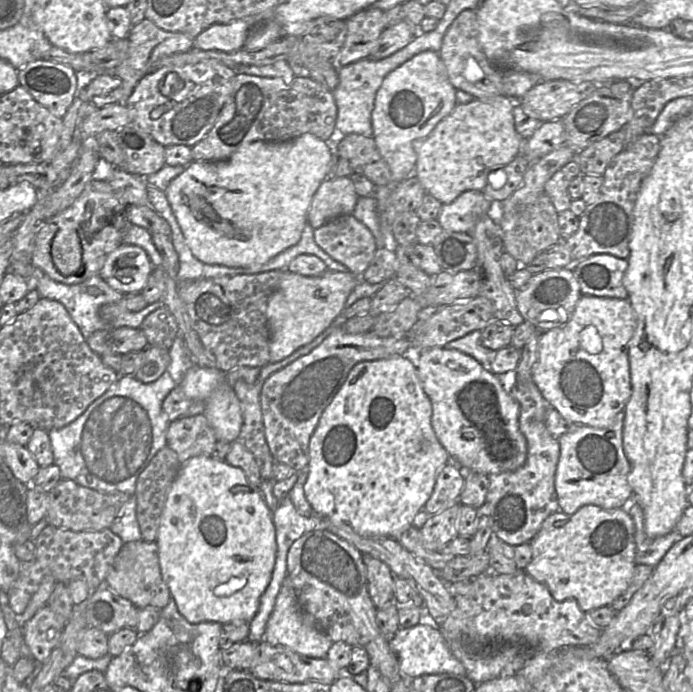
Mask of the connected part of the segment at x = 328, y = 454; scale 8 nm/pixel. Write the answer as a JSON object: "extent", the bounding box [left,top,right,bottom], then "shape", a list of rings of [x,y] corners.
{"extent":[304,355,450,538],"shape":[[[394,355],[385,359],[363,361],[350,370],[343,385],[322,413],[309,442],[309,475],[304,485],[305,496],[315,514],[334,524],[345,524],[354,532],[366,537],[397,538],[421,515],[430,498],[441,469],[450,456],[437,439],[431,425],[432,405],[418,378],[414,355]]]}

